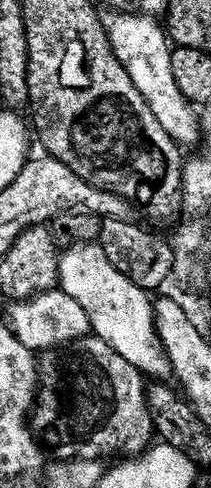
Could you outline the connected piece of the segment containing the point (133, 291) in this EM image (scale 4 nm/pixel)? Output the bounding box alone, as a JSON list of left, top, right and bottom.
[58,241,170,380]

